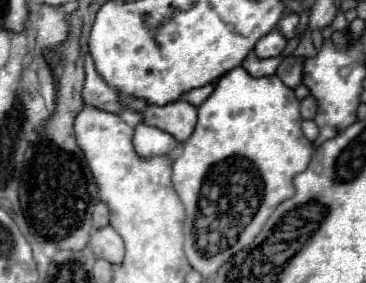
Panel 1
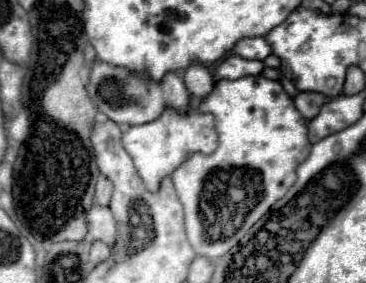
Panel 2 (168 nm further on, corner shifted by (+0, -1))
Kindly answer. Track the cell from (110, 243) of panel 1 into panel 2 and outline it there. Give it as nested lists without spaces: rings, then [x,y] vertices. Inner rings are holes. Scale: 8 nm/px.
[[[93,205],[89,211],[87,211],[87,237],[85,241],[87,243],[93,243],[93,241],[103,241],[105,245],[113,247],[115,245],[115,235],[117,235],[117,223],[109,211],[109,207],[99,207],[99,205]]]

